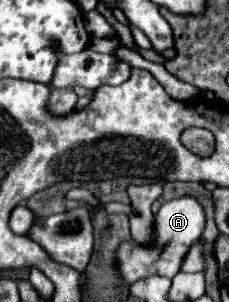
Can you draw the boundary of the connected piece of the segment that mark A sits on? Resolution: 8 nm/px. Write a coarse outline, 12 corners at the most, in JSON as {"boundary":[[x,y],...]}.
{"boundary":[[192,197],[168,201],[150,243],[122,241],[114,253],[122,283],[172,279],[204,231]]}

